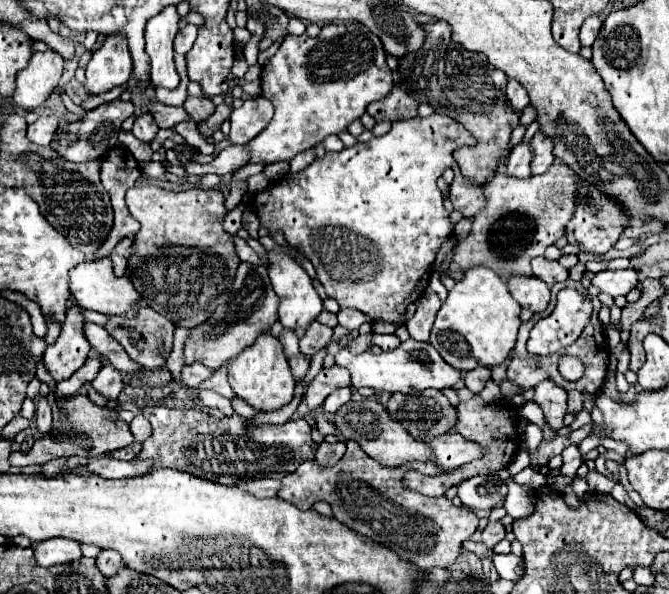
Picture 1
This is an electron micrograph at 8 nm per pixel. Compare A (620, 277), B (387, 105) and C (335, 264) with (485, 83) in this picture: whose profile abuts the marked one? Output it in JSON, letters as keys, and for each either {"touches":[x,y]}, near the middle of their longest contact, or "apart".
{"A":"apart","B":{"touches":[408,92]},"C":{"touches":[461,147]}}

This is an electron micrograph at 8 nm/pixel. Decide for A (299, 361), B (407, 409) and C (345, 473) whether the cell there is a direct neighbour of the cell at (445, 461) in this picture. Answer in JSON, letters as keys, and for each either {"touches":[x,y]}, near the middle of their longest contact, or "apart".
{"A":"apart","B":{"touches":[439,435]},"C":{"touches":[438,465]}}

